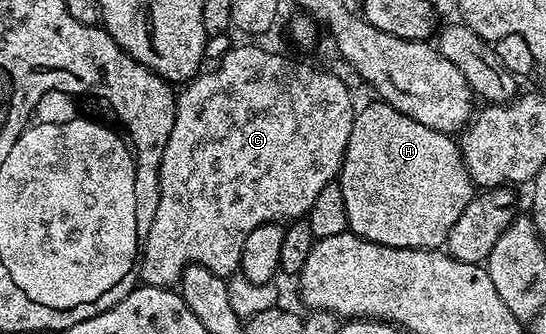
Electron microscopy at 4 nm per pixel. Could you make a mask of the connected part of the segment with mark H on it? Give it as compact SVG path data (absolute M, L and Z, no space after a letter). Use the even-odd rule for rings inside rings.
M372 101L372 105L364 109L362 106L355 114L353 131L349 131L349 143L337 178L341 195L345 195L348 230L385 247L439 249L446 246L453 223L461 219L461 211L465 211L473 196L473 182L463 162L458 140L417 123L386 101Z

